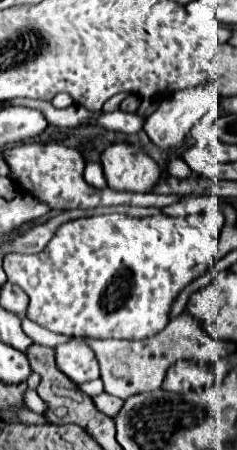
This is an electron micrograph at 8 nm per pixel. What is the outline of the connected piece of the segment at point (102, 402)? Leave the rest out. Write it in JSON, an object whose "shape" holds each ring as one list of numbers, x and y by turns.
{"shape":[[102,393,102,395,94,397,94,405,96,405,102,413,106,413,106,415,111,418,116,417,116,415,120,413,122,403,124,403,124,401,120,401,120,399,116,399,116,397,108,395,108,393]]}

